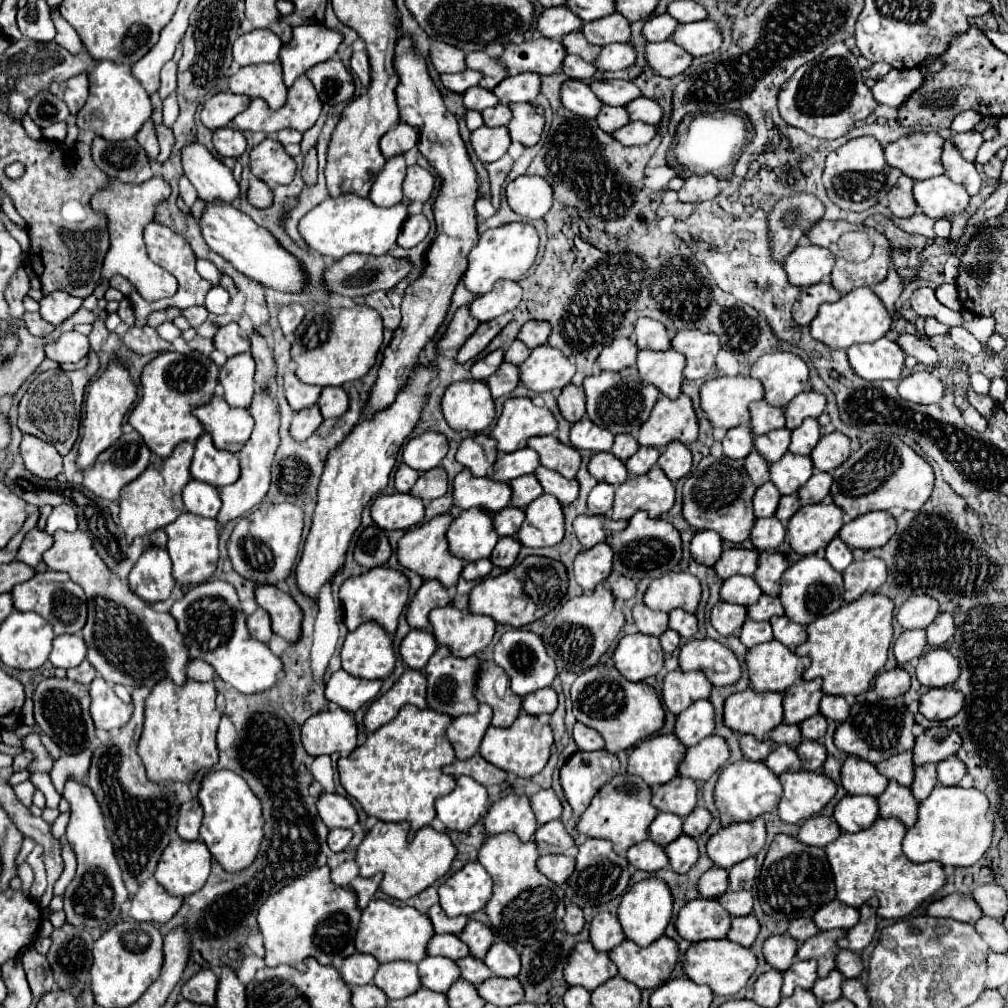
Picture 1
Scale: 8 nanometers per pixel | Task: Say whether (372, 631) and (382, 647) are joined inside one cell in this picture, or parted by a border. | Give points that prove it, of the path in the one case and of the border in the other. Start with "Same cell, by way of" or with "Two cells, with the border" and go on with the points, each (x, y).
Same cell, by way of (383, 645)

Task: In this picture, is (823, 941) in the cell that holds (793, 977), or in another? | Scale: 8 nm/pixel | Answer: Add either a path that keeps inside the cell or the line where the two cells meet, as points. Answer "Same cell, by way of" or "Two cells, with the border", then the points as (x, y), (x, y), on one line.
Two cells, with the border (796, 958), (803, 961), (811, 959), (813, 959), (813, 961), (816, 961), (817, 973), (819, 977)

